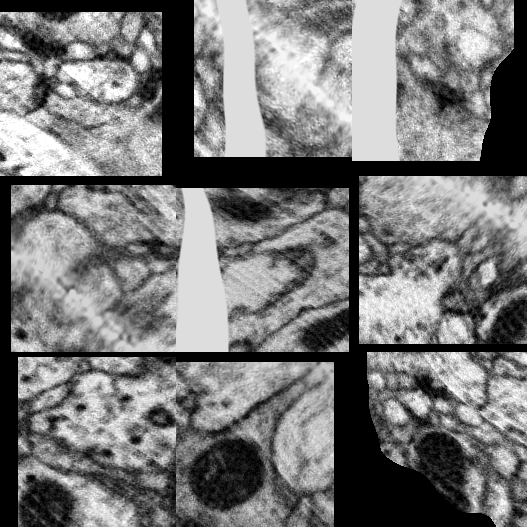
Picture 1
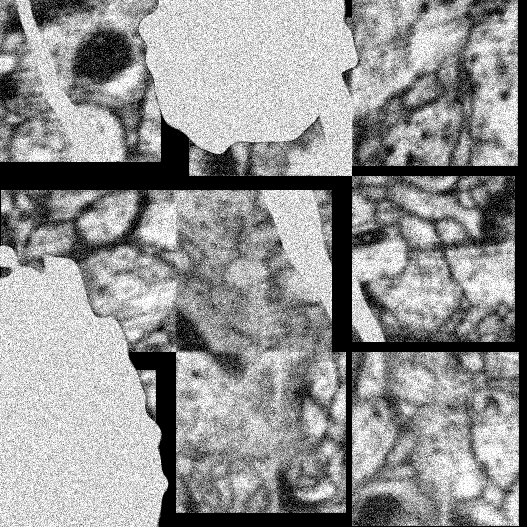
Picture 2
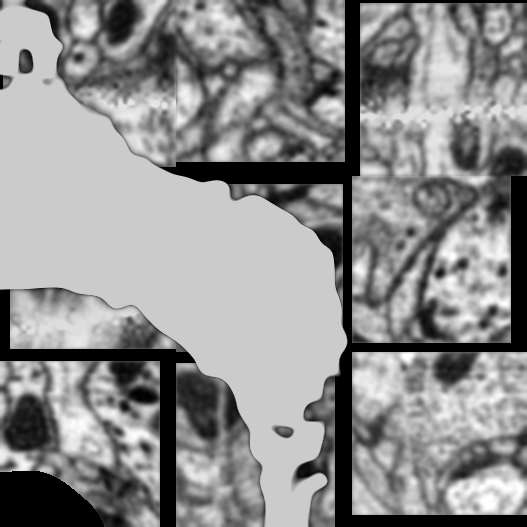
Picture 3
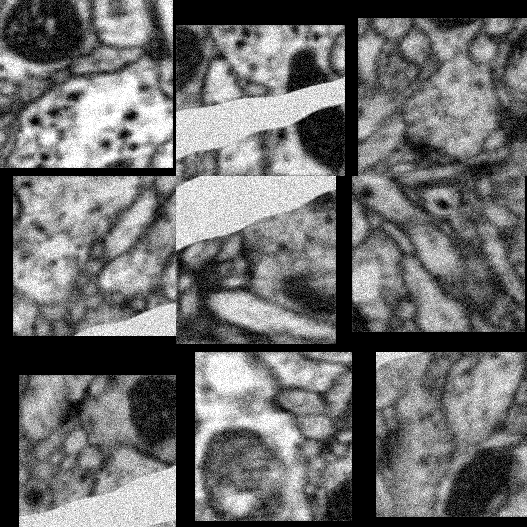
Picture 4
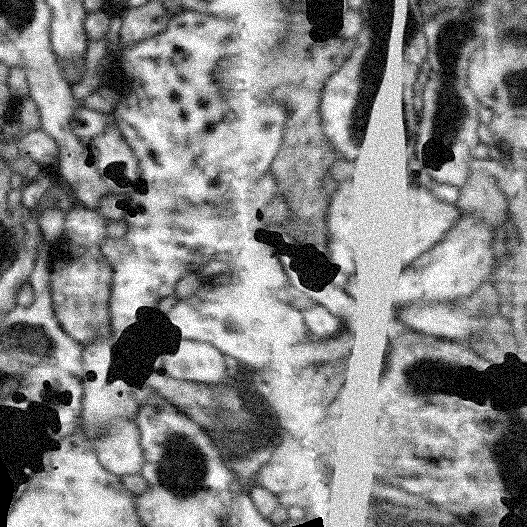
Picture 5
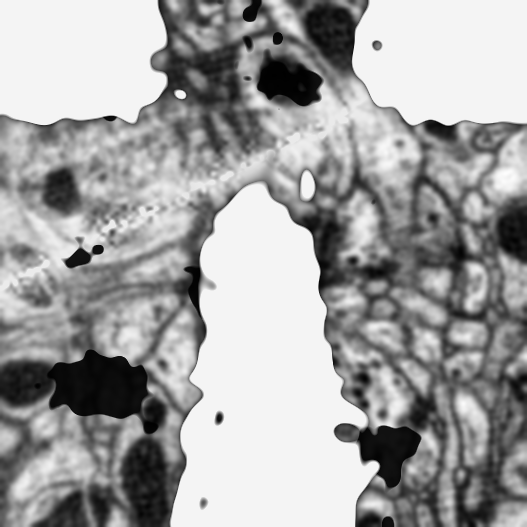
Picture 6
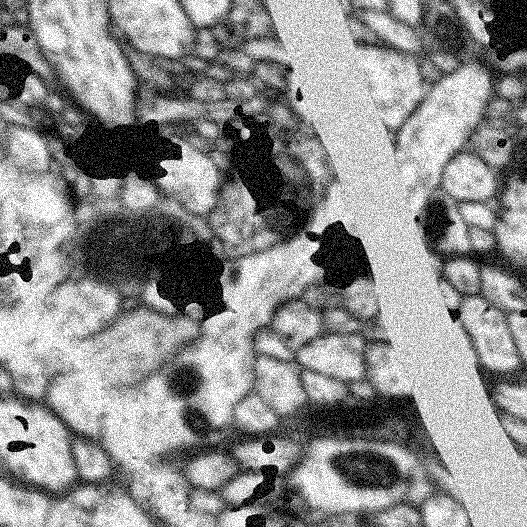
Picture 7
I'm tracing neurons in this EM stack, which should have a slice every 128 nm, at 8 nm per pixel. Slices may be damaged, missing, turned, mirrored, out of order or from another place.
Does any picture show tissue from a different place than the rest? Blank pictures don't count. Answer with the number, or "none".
7

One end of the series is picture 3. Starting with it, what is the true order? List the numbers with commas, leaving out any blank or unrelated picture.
3, 6, 5, 4, 1, 2

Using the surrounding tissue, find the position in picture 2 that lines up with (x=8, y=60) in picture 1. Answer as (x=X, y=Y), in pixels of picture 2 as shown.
(x=434, y=316)

